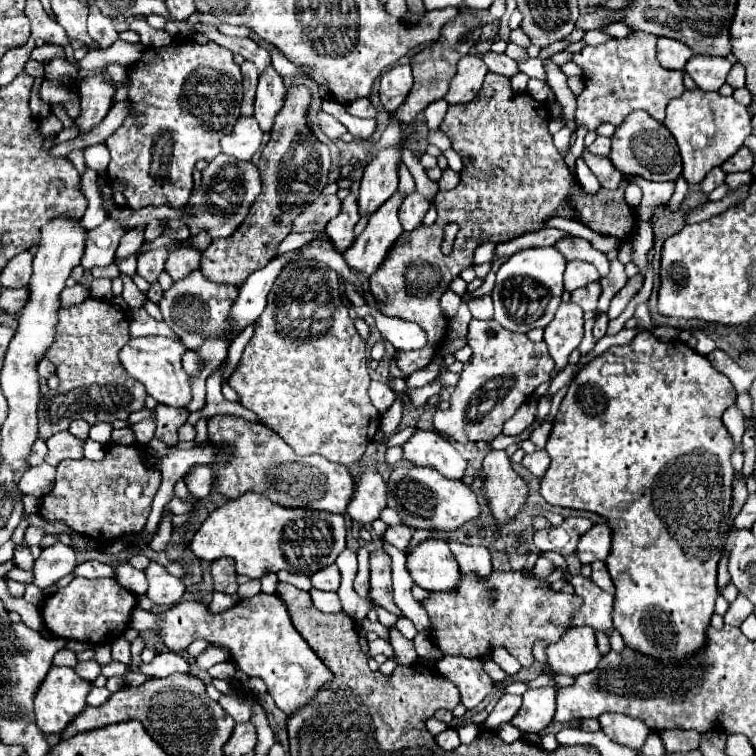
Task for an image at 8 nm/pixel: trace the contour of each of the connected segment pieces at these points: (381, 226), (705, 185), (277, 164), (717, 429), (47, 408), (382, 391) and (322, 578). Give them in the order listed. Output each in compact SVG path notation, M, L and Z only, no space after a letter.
M395 193L377 209L377 213L373 213L373 217L369 217L369 223L357 237L355 245L343 253L343 259L349 269L371 277L381 267L391 247L403 233L403 227L397 217L401 201L403 197Z
M715 167L707 173L707 177L701 181L701 191L703 193L711 193L715 187L719 187L725 181L725 173L721 167Z
M295 85L287 91L283 109L279 111L269 143L261 153L259 173L263 191L251 205L245 223L229 239L217 239L209 245L201 257L201 273L213 283L241 285L249 273L265 267L275 255L279 243L291 233L293 217L313 203L327 185L331 167L329 147L319 143L305 123L305 115L311 103L311 91L305 85Z
M639 333L631 345L623 347L609 347L603 355L595 357L591 363L587 363L579 375L571 381L569 391L565 399L561 401L559 413L555 417L553 431L547 441L547 453L551 457L551 465L541 477L541 495L549 505L559 505L567 509L579 509L579 511L591 511L607 519L607 525L613 529L613 547L605 561L607 571L611 573L613 585L615 585L615 603L613 603L613 627L623 635L625 645L631 649L637 649L645 655L651 655L655 659L681 663L685 657L693 655L697 649L705 645L707 627L711 621L711 615L715 613L715 599L719 595L717 591L717 563L725 549L725 539L729 533L729 511L733 503L733 439L727 433L721 415L725 409L729 409L735 403L735 387L731 381L719 373L705 355L699 355L691 347L687 347L679 339L671 339L667 343L653 337L653 333Z
M89 297L79 305L59 311L57 339L45 357L57 367L61 383L57 391L41 397L39 439L47 441L57 431L67 431L73 419L83 419L89 425L97 421L113 423L115 419L127 419L131 413L143 409L147 397L145 387L129 377L119 361L119 351L129 339L129 321L111 301Z
M371 381L369 397L371 397L371 403L375 405L375 409L379 413L385 413L395 403L395 391L389 389L385 383L379 383L379 381Z
M329 565L321 571L317 571L313 577L311 577L311 583L315 589L321 589L321 591L337 591L339 589L339 569L337 565Z

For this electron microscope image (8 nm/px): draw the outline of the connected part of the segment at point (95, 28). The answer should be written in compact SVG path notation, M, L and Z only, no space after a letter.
M89 5L89 37L99 45L99 49L109 49L117 41L113 21L105 17L95 5Z

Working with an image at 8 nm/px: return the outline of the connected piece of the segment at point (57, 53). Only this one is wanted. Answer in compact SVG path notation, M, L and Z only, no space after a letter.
M47 44L41 47L35 47L31 52L30 59L45 62L53 57L65 58L64 48L60 45Z

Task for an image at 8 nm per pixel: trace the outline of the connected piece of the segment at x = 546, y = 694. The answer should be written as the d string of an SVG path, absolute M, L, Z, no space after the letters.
M555 687L529 689L523 695L523 705L511 719L511 723L525 733L541 733L545 727L553 723L555 697L557 697Z

